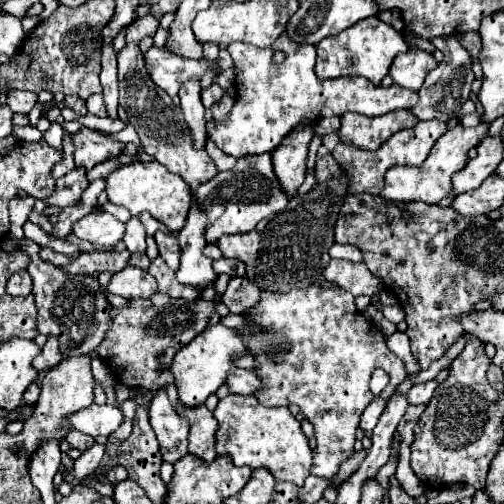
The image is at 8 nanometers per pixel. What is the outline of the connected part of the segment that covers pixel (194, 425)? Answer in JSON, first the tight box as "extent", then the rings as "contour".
{"extent":[176,405,216,463],"contour":[[[176,405],[176,411],[180,417],[188,419],[190,421],[190,445],[188,445],[188,451],[196,457],[200,457],[204,463],[212,463],[216,459],[216,451],[214,451],[214,433],[216,433],[216,419],[214,415],[204,407],[182,407],[182,405]]]}

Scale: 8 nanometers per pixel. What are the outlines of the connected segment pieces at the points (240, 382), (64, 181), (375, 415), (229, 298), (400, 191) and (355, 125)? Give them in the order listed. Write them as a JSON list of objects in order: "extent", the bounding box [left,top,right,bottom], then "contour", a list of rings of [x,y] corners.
[{"extent":[226,367,260,395],"contour":[[[234,367],[234,371],[230,371],[228,377],[226,377],[226,385],[230,387],[230,393],[252,395],[260,387],[260,381],[258,381],[258,375],[252,369]]]},{"extent":[46,167,88,207],"contour":[[[76,167],[70,173],[66,173],[64,177],[60,177],[56,181],[56,189],[54,193],[46,199],[48,207],[68,207],[68,205],[76,205],[82,199],[84,189],[88,187],[88,179],[86,179],[86,169],[84,167]]]},{"extent":[360,397,386,431],"contour":[[[376,397],[376,399],[364,409],[362,421],[360,421],[360,429],[362,429],[362,431],[372,431],[372,429],[376,427],[376,423],[378,423],[382,411],[384,411],[384,405],[386,405],[386,401],[380,399],[380,397]]]},{"extent":[222,277,258,313],"contour":[[[232,277],[226,293],[222,295],[222,303],[230,309],[230,313],[246,313],[258,303],[258,299],[258,287],[254,287],[246,277]]]},{"extent":[380,123,488,205],"contour":[[[480,123],[474,129],[464,127],[464,125],[454,125],[454,129],[446,131],[438,139],[438,143],[432,147],[428,159],[422,165],[418,165],[418,167],[410,167],[410,165],[390,167],[390,171],[386,171],[384,189],[382,189],[380,197],[386,201],[394,201],[394,203],[410,203],[410,201],[424,201],[424,203],[432,203],[432,205],[440,203],[450,191],[452,175],[458,173],[460,169],[464,169],[464,165],[468,163],[468,151],[478,145],[478,141],[484,133],[488,133],[486,123]]]},{"extent":[338,109,418,151],"contour":[[[410,109],[390,111],[380,117],[344,113],[338,135],[340,135],[342,143],[354,145],[354,147],[366,149],[366,151],[376,151],[380,147],[380,143],[386,141],[390,135],[394,135],[400,129],[410,129],[416,123],[418,123],[418,119],[414,119],[414,115],[410,115]]]}]

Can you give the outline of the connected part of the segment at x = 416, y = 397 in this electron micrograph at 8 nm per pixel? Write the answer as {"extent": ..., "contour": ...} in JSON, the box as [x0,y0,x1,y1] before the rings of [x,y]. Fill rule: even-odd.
{"extent":[408,379,438,405],"contour":[[[436,379],[414,385],[414,387],[408,391],[408,401],[410,401],[410,405],[426,405],[426,403],[432,399],[436,387],[438,387],[438,381],[436,381]]]}

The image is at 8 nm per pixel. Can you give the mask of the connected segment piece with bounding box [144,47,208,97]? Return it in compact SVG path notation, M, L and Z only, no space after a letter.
M150 47L144 53L144 65L150 73L150 79L164 89L170 97L174 97L184 81L190 77L202 77L204 71L208 71L208 61L194 61L194 59L182 59L174 53L168 53L164 47Z

